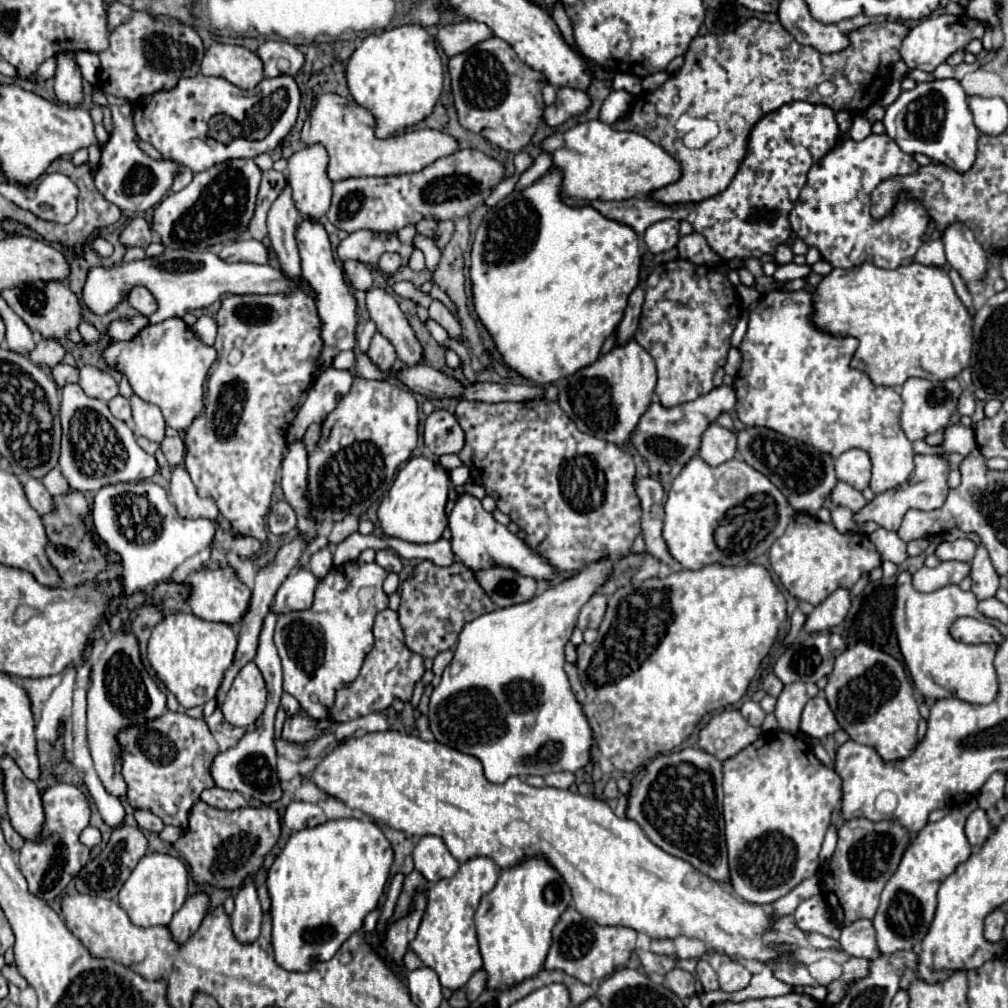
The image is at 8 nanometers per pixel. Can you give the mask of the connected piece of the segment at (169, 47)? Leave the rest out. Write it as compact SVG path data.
M115 2L109 6L109 14L127 14L125 22L117 22L109 30L109 48L99 54L105 94L117 98L137 100L157 90L169 90L183 76L195 76L203 60L203 40L191 26L181 26L175 18L159 16L151 18L147 12L135 12L129 6Z

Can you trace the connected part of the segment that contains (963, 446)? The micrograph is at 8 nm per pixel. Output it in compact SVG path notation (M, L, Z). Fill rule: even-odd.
M949 424L945 428L945 440L941 442L941 446L929 446L925 440L917 440L913 442L913 448L917 454L969 454L975 448L975 434L969 426L963 424Z

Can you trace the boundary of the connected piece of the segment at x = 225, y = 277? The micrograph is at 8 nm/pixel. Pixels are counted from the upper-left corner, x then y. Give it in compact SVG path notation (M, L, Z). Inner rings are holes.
M167 250L157 258L143 258L135 262L123 262L113 268L93 268L87 274L83 288L83 302L95 314L111 312L133 286L145 286L157 300L157 310L149 316L149 324L163 322L167 318L183 318L185 312L205 308L217 302L223 294L291 294L295 288L305 290L313 298L313 290L305 286L305 278L289 278L283 270L271 264L227 264L213 250Z

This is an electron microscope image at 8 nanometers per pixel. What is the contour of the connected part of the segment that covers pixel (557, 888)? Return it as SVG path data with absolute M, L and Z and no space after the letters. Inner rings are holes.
M527 858L521 864L503 870L495 888L483 896L475 912L477 940L483 970L487 972L485 988L507 990L527 978L535 978L549 952L551 930L569 904L569 886L543 858Z

